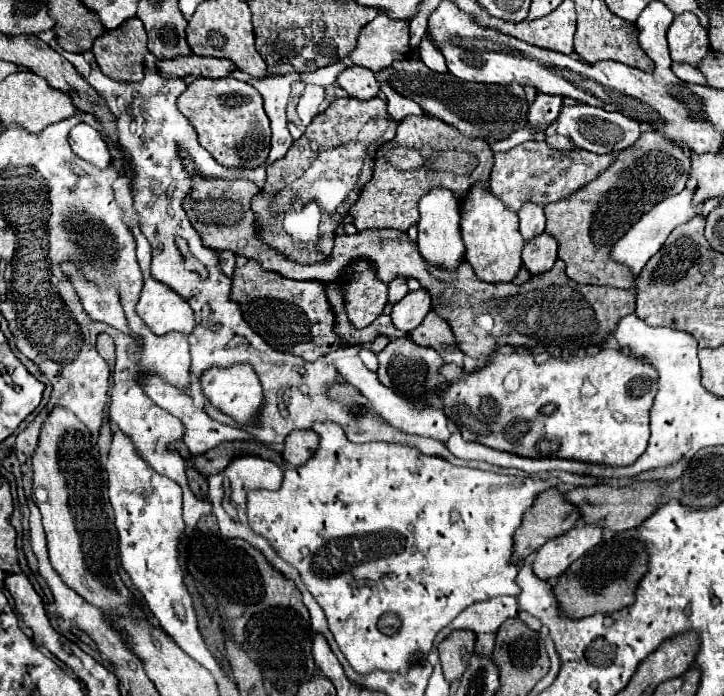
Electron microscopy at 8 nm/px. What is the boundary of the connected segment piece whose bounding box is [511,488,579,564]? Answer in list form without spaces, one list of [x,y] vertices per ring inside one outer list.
[[[551,488],[547,492],[541,492],[541,496],[537,496],[533,508],[529,512],[525,512],[523,522],[521,522],[521,528],[517,528],[517,534],[513,536],[515,546],[513,546],[511,562],[517,564],[519,560],[525,560],[539,546],[543,546],[547,540],[557,538],[557,536],[565,534],[567,530],[571,530],[573,526],[577,526],[577,522],[579,522],[579,510],[573,504],[565,502],[565,498],[563,498],[561,492],[557,492],[555,488]]]

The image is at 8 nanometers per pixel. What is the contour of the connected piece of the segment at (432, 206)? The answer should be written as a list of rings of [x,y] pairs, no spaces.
[[[435,188],[429,194],[425,194],[419,200],[419,252],[431,266],[441,266],[449,272],[455,272],[457,266],[465,260],[465,244],[461,240],[461,214],[459,214],[459,202],[453,196],[453,192],[445,188]]]

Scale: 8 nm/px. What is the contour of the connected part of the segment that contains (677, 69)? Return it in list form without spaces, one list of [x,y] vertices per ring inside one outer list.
[[[673,62],[671,69],[674,74],[682,81],[699,85],[706,85],[707,83],[707,80],[703,74],[701,74],[701,72],[696,67],[693,67],[687,63]]]

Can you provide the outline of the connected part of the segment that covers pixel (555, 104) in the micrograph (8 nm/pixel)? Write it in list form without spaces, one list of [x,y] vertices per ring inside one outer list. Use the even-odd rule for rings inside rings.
[[[539,92],[537,98],[535,98],[535,102],[529,106],[527,122],[531,126],[539,126],[539,128],[549,126],[551,122],[557,120],[559,110],[561,110],[561,104],[563,104],[563,98],[561,96],[551,96],[551,94]]]

